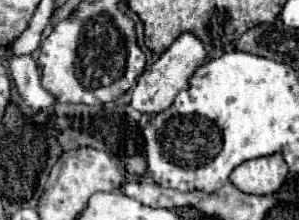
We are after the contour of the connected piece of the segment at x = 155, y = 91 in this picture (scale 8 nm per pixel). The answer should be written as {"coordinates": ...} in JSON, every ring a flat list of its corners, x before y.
{"coordinates":[[184,32,180,34,172,46,152,64,148,66,140,76,136,86,132,88,132,106,148,116,154,116,156,112,162,112,164,108,168,108,168,104,172,104,172,96,176,96,176,92,180,92,180,88,184,88,184,84,188,84,188,76,192,76,192,72,204,62,206,58,206,50,202,46,202,42,190,34]]}

